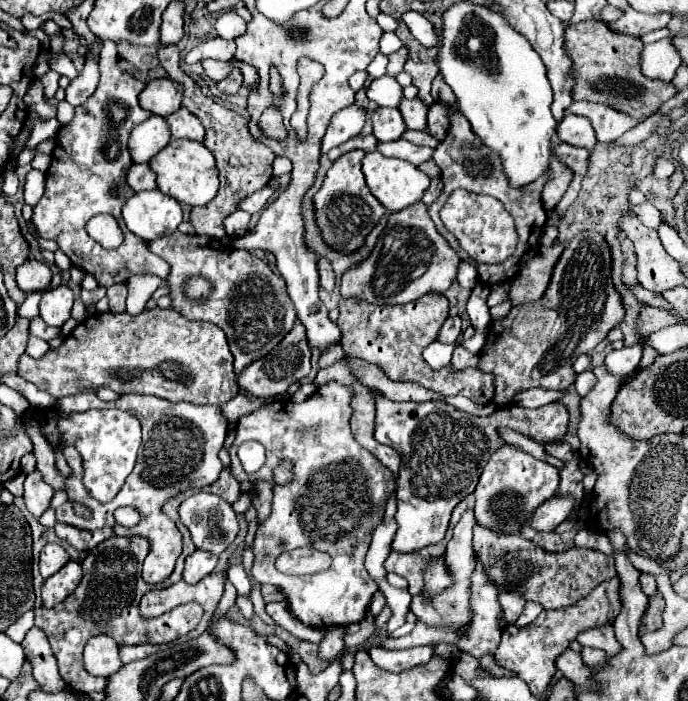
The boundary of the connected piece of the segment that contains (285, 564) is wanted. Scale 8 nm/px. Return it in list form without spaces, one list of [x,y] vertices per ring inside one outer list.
[[[297,548],[277,558],[277,568],[285,574],[315,574],[331,566],[331,556],[315,548]]]

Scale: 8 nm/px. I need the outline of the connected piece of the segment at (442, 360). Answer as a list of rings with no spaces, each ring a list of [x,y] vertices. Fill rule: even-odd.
[[[431,342],[423,350],[423,358],[431,368],[443,368],[451,362],[451,354],[455,350],[455,344],[443,344],[443,342]]]

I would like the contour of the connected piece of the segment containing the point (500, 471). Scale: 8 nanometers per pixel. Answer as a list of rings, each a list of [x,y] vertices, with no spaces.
[[[503,444],[483,466],[477,490],[475,490],[475,518],[479,524],[505,532],[519,534],[523,522],[527,522],[533,510],[549,500],[559,486],[559,470],[547,462],[533,458],[531,454]]]

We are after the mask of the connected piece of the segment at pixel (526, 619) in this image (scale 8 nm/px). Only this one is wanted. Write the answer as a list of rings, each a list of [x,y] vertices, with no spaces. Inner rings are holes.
[[[527,602],[527,604],[525,604],[525,608],[523,608],[523,612],[521,612],[521,616],[519,616],[519,620],[515,622],[515,626],[523,628],[523,626],[531,624],[531,622],[539,616],[539,612],[541,612],[541,610],[543,610],[543,606],[541,606],[541,604],[537,604],[537,602]]]

